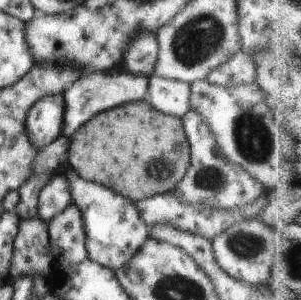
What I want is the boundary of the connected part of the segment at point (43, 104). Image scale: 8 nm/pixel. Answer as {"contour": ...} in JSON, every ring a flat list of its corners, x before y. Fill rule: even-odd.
{"contour":[[63,93,47,95,37,100,27,112,25,129,33,145,42,148,63,135,61,133,63,121,65,121]]}

